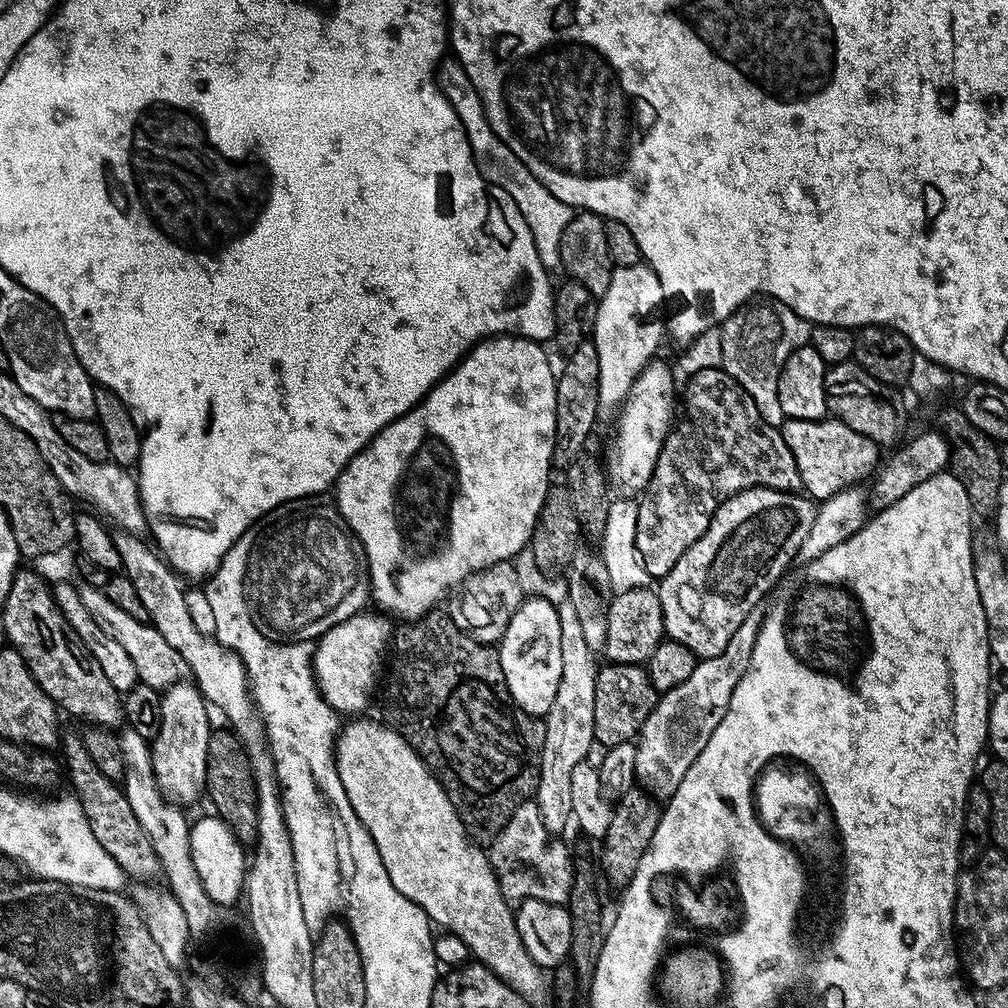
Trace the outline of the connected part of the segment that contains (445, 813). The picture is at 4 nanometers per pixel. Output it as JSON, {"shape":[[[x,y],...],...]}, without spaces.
{"shape":[[[364,718],[349,719],[352,721],[350,721],[345,728],[343,725],[343,727],[339,729],[338,735],[334,741],[336,769],[338,770],[338,778],[342,778],[342,790],[346,790],[346,798],[350,798],[350,806],[354,806],[354,814],[358,814],[362,826],[366,826],[366,830],[374,842],[374,846],[382,858],[382,866],[386,866],[386,874],[390,874],[390,882],[394,882],[394,890],[398,890],[398,894],[406,894],[406,898],[410,898],[410,902],[417,904],[420,909],[426,913],[433,925],[440,927],[441,924],[441,926],[444,927],[441,929],[443,929],[445,933],[462,938],[462,942],[466,942],[469,953],[471,953],[479,963],[487,966],[498,979],[509,984],[523,1000],[528,1001],[529,1005],[536,1006],[536,1004],[542,1003],[544,999],[549,999],[549,977],[546,975],[545,969],[539,968],[534,962],[534,958],[530,958],[530,954],[526,954],[526,946],[522,946],[522,938],[518,934],[513,905],[504,899],[502,890],[498,886],[498,878],[494,874],[492,865],[488,863],[487,851],[485,851],[481,845],[470,839],[468,831],[462,826],[462,822],[450,802],[450,798],[444,792],[444,788],[436,781],[436,777],[433,776],[432,771],[425,766],[423,758],[405,742],[404,737],[387,723],[381,722],[381,724],[379,724],[376,720],[360,719]]]}

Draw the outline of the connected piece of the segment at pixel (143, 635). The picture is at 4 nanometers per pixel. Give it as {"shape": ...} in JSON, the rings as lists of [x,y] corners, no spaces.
{"shape":[[[84,586],[80,588],[80,597],[82,606],[86,606],[86,610],[90,610],[90,618],[94,618],[98,622],[98,626],[102,626],[104,633],[110,638],[114,638],[114,642],[121,644],[126,649],[126,654],[130,654],[130,662],[134,662],[140,675],[139,683],[163,690],[189,675],[182,654],[178,654],[178,650],[174,650],[174,646],[170,646],[170,642],[166,642],[166,638],[162,638],[162,634],[158,634],[156,628],[138,622],[138,618],[130,618],[130,614],[126,614],[126,610],[118,610],[118,606],[114,606],[114,602],[110,602],[106,598],[103,590]]]}

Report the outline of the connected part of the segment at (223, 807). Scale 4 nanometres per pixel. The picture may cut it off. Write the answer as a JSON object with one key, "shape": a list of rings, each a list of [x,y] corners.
{"shape":[[[217,727],[210,734],[210,742],[206,746],[206,778],[204,786],[207,799],[212,799],[215,815],[225,820],[232,827],[232,833],[240,839],[240,843],[245,846],[252,846],[256,843],[256,823],[258,822],[258,802],[256,801],[256,779],[252,773],[252,767],[248,761],[247,754],[244,753],[244,744],[235,732],[227,727]]]}

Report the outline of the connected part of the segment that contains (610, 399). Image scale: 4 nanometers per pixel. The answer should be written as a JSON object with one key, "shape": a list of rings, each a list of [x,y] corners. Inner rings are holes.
{"shape":[[[641,262],[634,266],[613,267],[612,277],[610,278],[610,286],[606,286],[606,294],[602,294],[598,298],[596,305],[596,321],[594,322],[594,330],[590,337],[590,343],[596,347],[596,353],[598,354],[598,398],[600,399],[601,413],[607,414],[607,412],[615,413],[617,409],[623,405],[624,401],[628,399],[630,393],[632,393],[632,387],[637,378],[642,374],[642,370],[647,368],[649,364],[653,363],[656,351],[660,348],[660,339],[666,336],[666,324],[663,319],[659,320],[652,311],[659,306],[660,303],[665,303],[666,297],[662,290],[662,282],[658,282],[658,274],[654,274],[654,270],[649,268],[647,264]]]}

